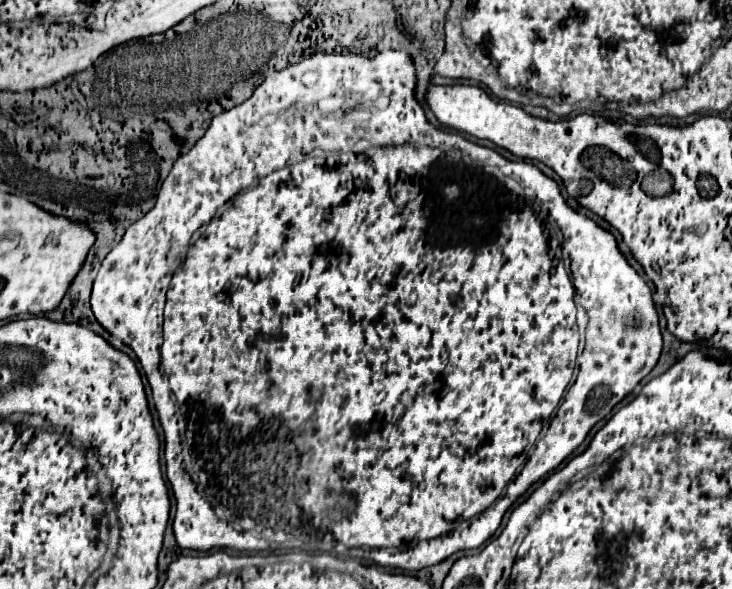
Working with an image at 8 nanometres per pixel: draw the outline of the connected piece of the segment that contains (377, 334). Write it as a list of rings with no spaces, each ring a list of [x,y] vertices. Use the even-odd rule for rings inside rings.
[[[388,50],[388,52],[382,52],[382,54],[378,54],[378,56],[376,56],[376,58],[362,58],[362,56],[354,56],[354,54],[346,54],[346,56],[340,56],[340,54],[338,54],[338,56],[324,56],[324,54],[322,54],[322,56],[316,56],[316,58],[308,58],[308,60],[302,60],[302,62],[298,62],[298,64],[292,64],[292,66],[288,66],[288,68],[284,68],[284,70],[280,70],[280,72],[274,72],[274,74],[270,74],[270,76],[266,76],[266,80],[264,80],[264,82],[262,82],[262,84],[260,84],[260,86],[258,86],[258,88],[256,88],[256,90],[254,90],[254,94],[252,94],[252,96],[250,96],[250,98],[248,98],[248,100],[244,100],[244,102],[242,102],[242,104],[238,104],[238,106],[234,106],[234,108],[232,108],[232,110],[226,110],[226,112],[222,112],[222,114],[218,114],[218,116],[214,116],[214,118],[212,118],[212,122],[210,122],[210,126],[208,126],[208,130],[206,130],[206,134],[204,134],[204,136],[202,136],[202,138],[200,138],[200,140],[198,140],[198,144],[194,144],[194,146],[192,146],[192,150],[190,150],[190,152],[186,152],[186,154],[184,154],[184,156],[180,156],[180,160],[176,160],[176,164],[174,164],[174,168],[172,168],[172,172],[170,172],[170,174],[168,174],[168,178],[166,178],[166,180],[164,180],[164,184],[162,184],[162,188],[160,188],[160,192],[158,192],[158,200],[156,200],[156,206],[154,206],[154,208],[152,208],[152,210],[150,210],[150,212],[148,212],[148,214],[146,214],[146,216],[142,216],[142,218],[140,218],[140,220],[138,220],[138,222],[134,222],[134,224],[132,224],[132,226],[130,226],[130,228],[128,228],[128,230],[126,230],[126,234],[124,234],[124,238],[122,238],[122,240],[120,240],[120,242],[118,242],[118,246],[114,246],[114,250],[112,250],[112,252],[110,252],[110,254],[108,254],[108,256],[106,256],[106,258],[104,258],[104,262],[102,262],[102,266],[100,266],[100,270],[98,270],[98,276],[96,276],[96,280],[94,280],[94,288],[92,288],[92,300],[90,300],[90,304],[92,304],[92,312],[94,312],[94,316],[96,316],[96,320],[98,320],[98,322],[100,322],[100,324],[102,324],[102,326],[104,326],[104,328],[106,328],[106,330],[108,330],[108,332],[110,332],[110,334],[112,334],[112,336],[118,336],[118,338],[120,338],[120,340],[122,340],[122,342],[124,342],[124,344],[128,344],[128,346],[130,346],[130,348],[132,348],[132,350],[134,350],[134,352],[136,352],[136,356],[138,356],[138,360],[140,360],[140,362],[142,362],[142,368],[144,368],[144,372],[146,372],[146,376],[148,376],[148,382],[150,382],[150,386],[152,386],[152,388],[156,388],[156,392],[154,392],[154,406],[155,406],[155,410],[156,410],[156,412],[157,412],[157,414],[158,414],[158,417],[159,417],[159,420],[160,420],[160,423],[161,423],[161,426],[162,426],[162,428],[163,428],[163,431],[164,431],[164,436],[165,436],[165,458],[166,458],[166,478],[167,478],[167,480],[168,480],[168,482],[169,482],[169,483],[170,483],[170,484],[172,484],[172,492],[174,492],[174,496],[176,496],[176,506],[178,506],[178,510],[176,510],[176,518],[174,518],[174,524],[172,524],[172,528],[174,528],[174,538],[176,538],[176,544],[178,544],[178,546],[180,546],[180,548],[186,548],[186,549],[190,549],[190,550],[210,550],[210,548],[230,548],[230,550],[236,550],[236,552],[262,552],[262,550],[278,550],[278,548],[304,548],[304,550],[320,550],[320,552],[330,552],[330,554],[338,554],[338,556],[354,556],[354,558],[364,558],[364,560],[372,560],[372,562],[376,562],[376,564],[380,564],[380,566],[390,566],[390,568],[400,568],[400,570],[408,570],[408,572],[414,572],[414,570],[420,570],[420,568],[428,568],[428,566],[434,566],[434,564],[438,564],[438,562],[442,562],[442,560],[444,560],[444,558],[448,558],[448,556],[450,556],[450,554],[454,554],[454,552],[458,552],[458,550],[472,550],[472,548],[480,548],[480,546],[482,546],[482,544],[484,544],[484,542],[486,542],[486,540],[488,540],[488,538],[490,538],[490,536],[492,536],[492,534],[494,534],[494,532],[496,532],[496,530],[498,530],[498,526],[500,526],[500,522],[502,522],[502,516],[504,516],[504,512],[506,512],[506,510],[508,510],[508,508],[510,508],[510,506],[512,506],[512,504],[514,504],[514,502],[516,502],[516,500],[518,500],[518,498],[520,498],[520,496],[522,496],[522,494],[524,494],[524,492],[526,492],[526,490],[528,490],[528,488],[530,488],[530,486],[532,486],[532,484],[534,484],[534,482],[538,482],[538,480],[540,480],[540,478],[542,478],[542,476],[546,476],[546,474],[548,474],[548,472],[552,472],[552,470],[556,470],[556,468],[558,468],[558,466],[560,466],[560,464],[562,464],[562,462],[564,462],[564,460],[566,460],[566,458],[568,458],[568,456],[570,456],[570,454],[572,454],[572,452],[574,452],[574,450],[576,450],[576,448],[578,448],[578,446],[580,446],[580,444],[582,444],[582,442],[584,442],[584,440],[586,440],[586,436],[588,436],[588,432],[590,432],[590,430],[592,430],[592,428],[594,428],[594,426],[596,426],[596,424],[598,424],[598,422],[600,422],[600,420],[604,420],[604,418],[606,418],[606,416],[608,416],[608,414],[610,414],[610,412],[612,412],[612,408],[614,408],[614,406],[616,406],[616,404],[618,404],[618,402],[622,402],[622,400],[624,400],[624,398],[626,398],[626,396],[630,396],[630,394],[632,394],[632,392],[634,392],[634,388],[636,388],[636,386],[638,386],[638,384],[640,384],[640,380],[642,380],[642,378],[646,378],[646,376],[648,376],[648,374],[650,374],[650,372],[652,372],[652,368],[654,368],[654,366],[656,366],[656,362],[658,362],[658,356],[660,356],[660,350],[662,350],[662,334],[660,334],[660,328],[658,328],[658,314],[656,314],[656,308],[654,308],[654,304],[652,304],[652,298],[650,298],[650,288],[648,288],[648,286],[646,286],[646,282],[644,282],[644,280],[642,280],[642,278],[640,278],[640,274],[638,274],[638,272],[636,272],[636,270],[634,270],[634,268],[632,268],[632,266],[630,266],[630,264],[628,264],[628,262],[626,262],[626,258],[624,258],[624,256],[622,256],[622,252],[620,252],[620,250],[618,250],[618,246],[616,246],[616,238],[614,238],[614,236],[612,236],[612,234],[610,234],[610,232],[608,232],[608,230],[602,230],[602,228],[600,228],[600,226],[598,226],[598,224],[596,224],[596,222],[594,222],[594,220],[590,220],[590,218],[586,218],[586,216],[584,216],[584,214],[578,214],[578,212],[574,212],[574,210],[572,210],[572,208],[570,208],[570,206],[568,206],[568,204],[566,204],[566,202],[564,202],[564,198],[562,198],[562,194],[560,194],[560,188],[558,188],[558,184],[556,184],[556,182],[554,182],[554,180],[552,180],[552,178],[548,178],[548,176],[544,176],[544,174],[542,174],[542,172],[540,172],[540,170],[538,170],[538,168],[536,168],[536,166],[534,166],[534,164],[530,164],[530,162],[512,162],[512,160],[506,160],[506,158],[504,158],[504,156],[500,156],[500,154],[498,154],[498,152],[497,152],[497,151],[496,151],[496,150],[493,150],[493,149],[492,149],[492,148],[489,148],[489,147],[485,147],[485,146],[478,146],[478,144],[474,144],[474,142],[470,142],[470,140],[466,140],[466,138],[462,138],[462,136],[460,136],[460,134],[450,134],[450,132],[442,132],[442,130],[438,130],[438,128],[434,128],[434,126],[432,126],[432,124],[430,124],[430,122],[428,122],[428,120],[426,120],[426,116],[424,116],[424,110],[422,110],[422,106],[420,106],[420,104],[418,104],[418,102],[416,102],[416,98],[414,98],[414,66],[412,66],[412,60],[410,60],[410,56],[408,56],[408,54],[406,54],[406,52],[394,52],[394,50]],[[370,108],[378,108],[378,110],[380,110],[380,108],[382,108],[382,110],[384,110],[384,108],[392,108],[392,112],[386,112],[386,114],[384,114],[384,118],[378,118],[378,120],[376,120],[376,112],[374,112],[374,110],[370,110]],[[360,140],[364,140],[364,142],[368,142],[368,144],[370,144],[370,148],[368,148],[368,150],[364,150],[364,152],[360,152],[360,150],[356,150],[356,144],[358,144],[358,142],[360,142]],[[204,224],[206,224],[206,230],[204,230],[204,234],[202,234],[202,236],[200,236],[200,238],[198,238],[198,240],[196,240],[196,242],[194,242],[194,244],[190,244],[190,238],[192,238],[192,234],[194,234],[194,232],[196,232],[196,230],[198,230],[198,228],[200,228],[200,226],[204,226]],[[168,278],[170,278],[170,286],[168,286],[168,292],[167,292],[167,289],[163,289],[163,288],[164,288],[164,286],[162,286],[162,284],[164,284],[164,282],[166,282],[166,280],[168,280]],[[574,290],[575,290],[575,294],[576,294],[576,301],[578,301],[578,302],[580,302],[580,303],[579,303],[579,305],[580,305],[580,306],[582,306],[582,307],[583,307],[583,308],[584,308],[584,309],[585,309],[585,311],[586,311],[586,313],[587,313],[587,315],[588,315],[588,318],[589,318],[589,320],[588,320],[588,324],[587,324],[587,328],[586,328],[586,335],[585,335],[585,338],[586,338],[586,342],[585,342],[585,347],[584,347],[584,348],[586,348],[586,344],[588,344],[588,340],[590,340],[590,336],[592,336],[592,356],[596,356],[596,358],[586,358],[586,366],[584,366],[584,368],[582,368],[582,366],[580,366],[580,370],[578,370],[578,378],[576,378],[576,382],[574,382],[574,384],[572,384],[572,388],[570,388],[570,390],[568,390],[568,392],[566,392],[566,396],[564,396],[564,400],[562,400],[562,398],[563,398],[563,395],[564,395],[564,390],[566,390],[566,386],[569,386],[569,384],[570,384],[570,382],[571,382],[571,379],[572,379],[572,370],[574,370],[574,360],[576,360],[576,350],[578,350],[578,326],[576,326],[576,304],[574,304]],[[628,314],[632,314],[632,318],[636,318],[636,320],[634,320],[634,324],[630,324],[630,328],[628,328],[628,326],[624,326],[624,328],[620,328],[620,326],[616,326],[616,320],[620,320],[620,318],[626,318],[626,316],[628,316]],[[555,410],[556,410],[556,416],[554,416],[554,418],[552,418],[552,422],[550,422],[550,426],[548,426],[548,432],[546,432],[546,436],[544,436],[544,438],[540,438],[540,440],[538,440],[538,442],[536,442],[536,438],[538,438],[538,434],[540,434],[540,430],[542,430],[542,428],[544,428],[544,424],[546,424],[546,422],[548,422],[548,420],[550,420],[550,418],[551,418],[551,417],[549,417],[549,416],[552,416],[552,412],[554,412],[554,411],[555,411]]]

